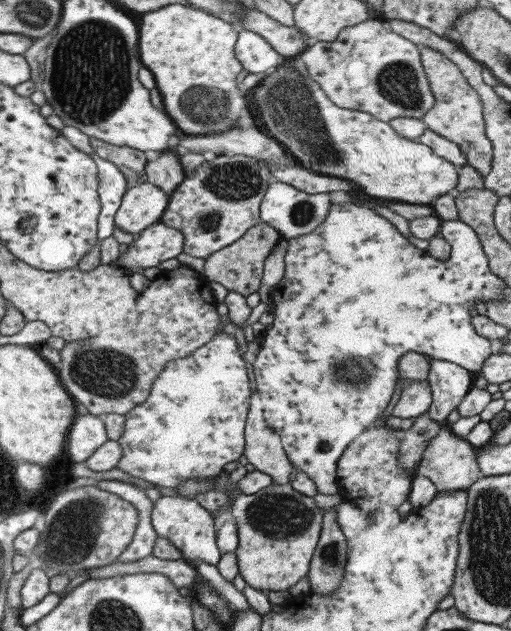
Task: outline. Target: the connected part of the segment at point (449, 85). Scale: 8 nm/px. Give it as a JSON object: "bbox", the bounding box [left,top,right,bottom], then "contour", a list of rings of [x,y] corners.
{"bbox":[420,47,492,178],"contour":[[[427,47],[420,48],[420,63],[434,101],[431,108],[422,116],[427,129],[454,142],[465,153],[466,164],[472,166],[485,178],[490,171],[492,146],[484,133],[483,107],[481,99],[467,85],[466,78],[457,65],[443,54]]]}

